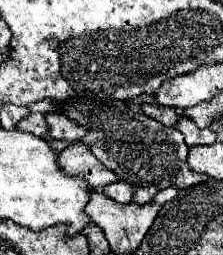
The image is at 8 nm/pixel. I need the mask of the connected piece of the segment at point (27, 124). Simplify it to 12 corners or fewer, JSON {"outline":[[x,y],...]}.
{"outline":[[29,114],[17,124],[17,130],[49,136],[45,114]]}

